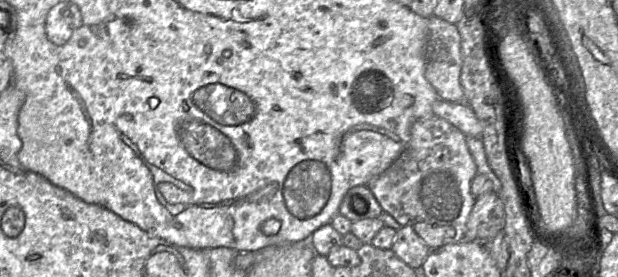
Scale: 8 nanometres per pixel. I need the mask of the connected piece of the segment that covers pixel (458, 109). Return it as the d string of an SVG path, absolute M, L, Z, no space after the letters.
M438 98L432 105L434 115L443 118L461 130L467 137L481 137L483 123L466 102L451 102Z

